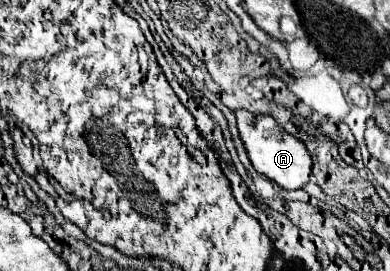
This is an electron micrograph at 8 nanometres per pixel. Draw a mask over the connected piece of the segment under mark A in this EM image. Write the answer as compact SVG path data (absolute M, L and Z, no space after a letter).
M244 109L234 111L234 115L240 139L246 147L252 167L260 175L276 181L282 189L302 189L310 179L310 167L312 167L312 159L302 141L286 133L270 115L252 115L250 111Z

